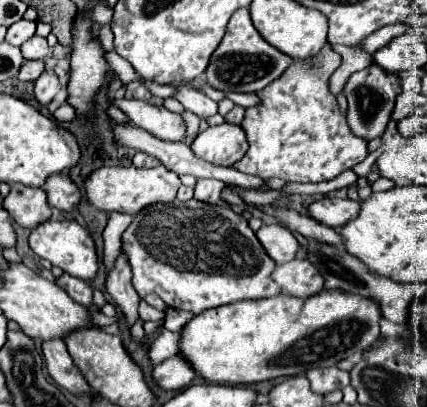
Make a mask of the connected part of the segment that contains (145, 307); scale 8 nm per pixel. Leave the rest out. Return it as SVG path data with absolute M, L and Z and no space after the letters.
M145 300L139 302L139 316L141 316L143 320L163 320L163 318L165 318L165 314L163 314L161 310L149 306Z

